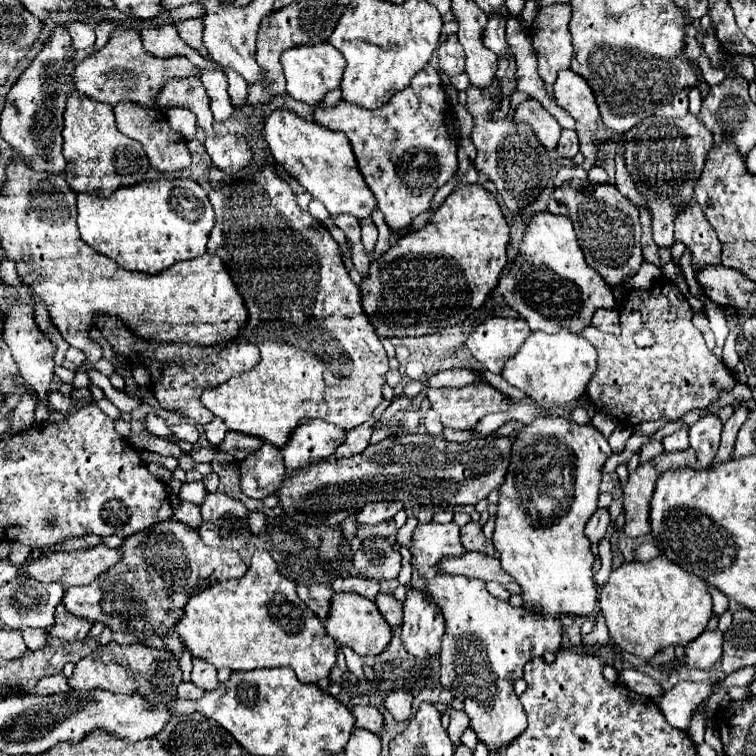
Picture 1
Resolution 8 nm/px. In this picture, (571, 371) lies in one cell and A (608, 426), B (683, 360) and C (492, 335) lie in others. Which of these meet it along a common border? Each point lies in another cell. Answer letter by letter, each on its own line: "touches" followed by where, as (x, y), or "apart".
A: apart
B: touches (597, 359)
C: touches (514, 355)

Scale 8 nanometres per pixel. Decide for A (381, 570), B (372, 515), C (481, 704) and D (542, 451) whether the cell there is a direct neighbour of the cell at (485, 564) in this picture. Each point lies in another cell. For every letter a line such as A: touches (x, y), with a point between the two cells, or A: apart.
A: apart
B: apart
C: touches (458, 574)
D: touches (509, 574)

